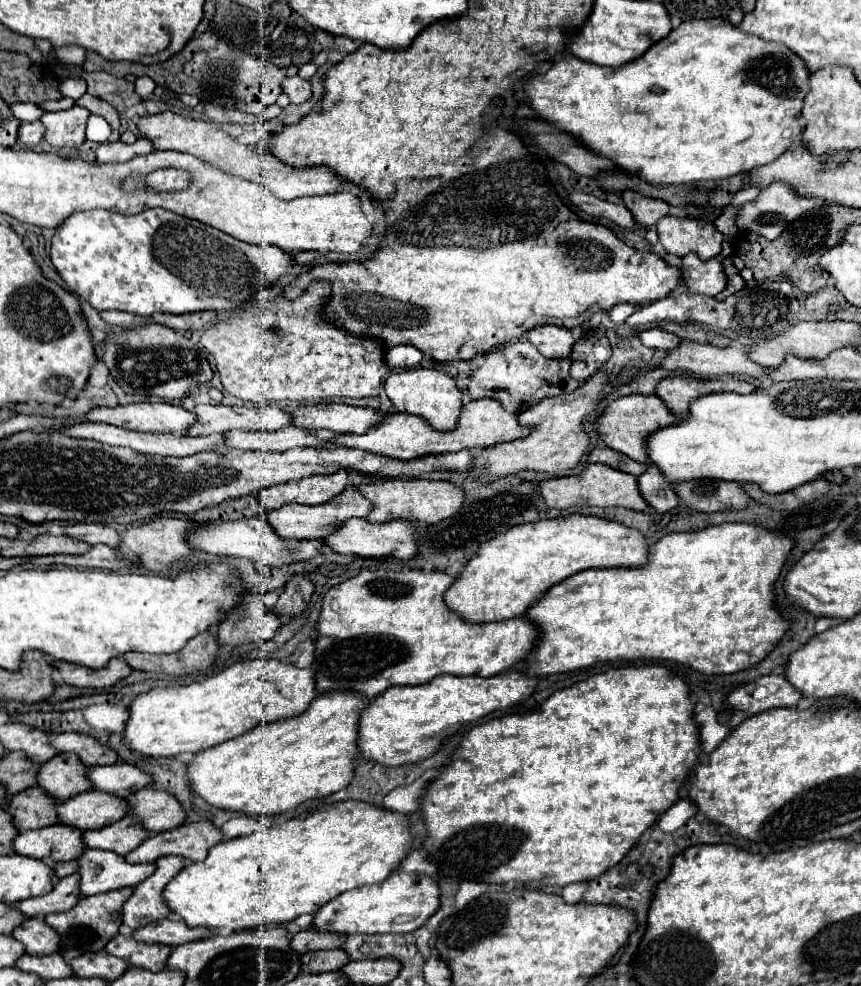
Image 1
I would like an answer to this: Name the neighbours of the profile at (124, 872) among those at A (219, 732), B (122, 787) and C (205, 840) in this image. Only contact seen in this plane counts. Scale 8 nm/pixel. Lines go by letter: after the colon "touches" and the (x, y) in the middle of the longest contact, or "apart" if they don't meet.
A: apart
B: apart
C: touches (136, 863)

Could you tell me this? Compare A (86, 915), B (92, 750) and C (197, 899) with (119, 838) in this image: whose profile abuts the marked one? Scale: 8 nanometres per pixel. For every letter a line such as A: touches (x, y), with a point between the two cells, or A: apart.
A: apart
B: apart
C: apart

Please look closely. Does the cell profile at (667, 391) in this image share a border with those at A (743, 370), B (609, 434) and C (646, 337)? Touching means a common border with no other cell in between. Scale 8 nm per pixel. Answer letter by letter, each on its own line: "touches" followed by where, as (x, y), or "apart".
A: touches (729, 376)
B: touches (667, 407)
C: apart

